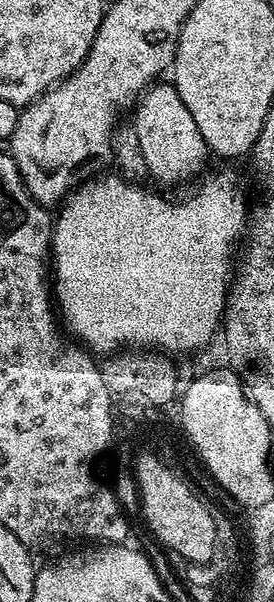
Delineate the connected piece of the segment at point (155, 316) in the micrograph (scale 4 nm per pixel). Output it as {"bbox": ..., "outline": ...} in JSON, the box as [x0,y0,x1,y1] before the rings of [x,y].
{"bbox":[51,172,247,356],"outline":[[[111,172],[106,178],[97,178],[86,186],[78,185],[56,211],[58,214],[55,214],[53,222],[51,243],[51,293],[59,307],[59,318],[64,329],[78,343],[83,344],[86,350],[97,356],[108,356],[122,348],[148,348],[153,352],[174,350],[177,354],[189,354],[192,350],[203,349],[212,340],[213,333],[216,330],[218,333],[225,313],[227,287],[230,285],[231,275],[235,270],[235,255],[247,230],[247,202],[245,206],[245,198],[241,195],[240,188],[233,183],[231,175],[207,174],[196,183],[198,186],[182,202],[172,202],[171,199],[164,198],[153,190],[145,190],[144,185],[129,183]]]}

